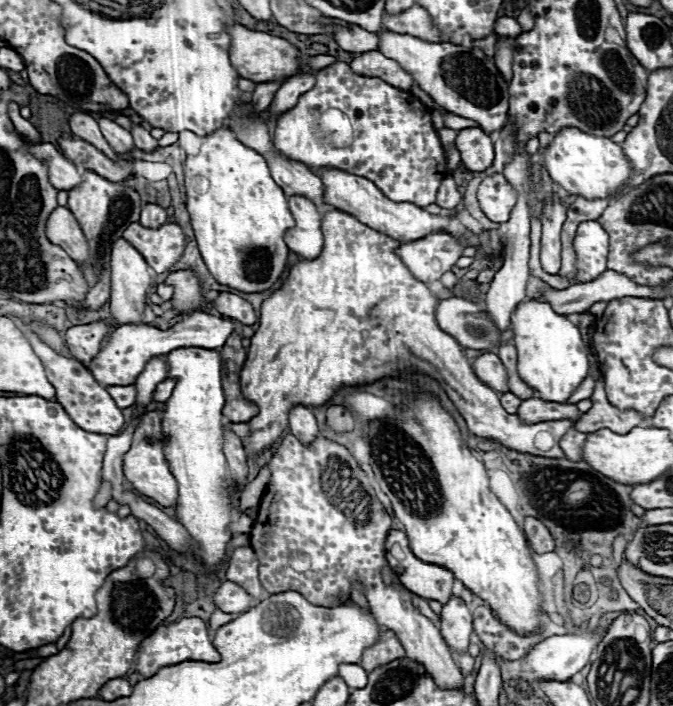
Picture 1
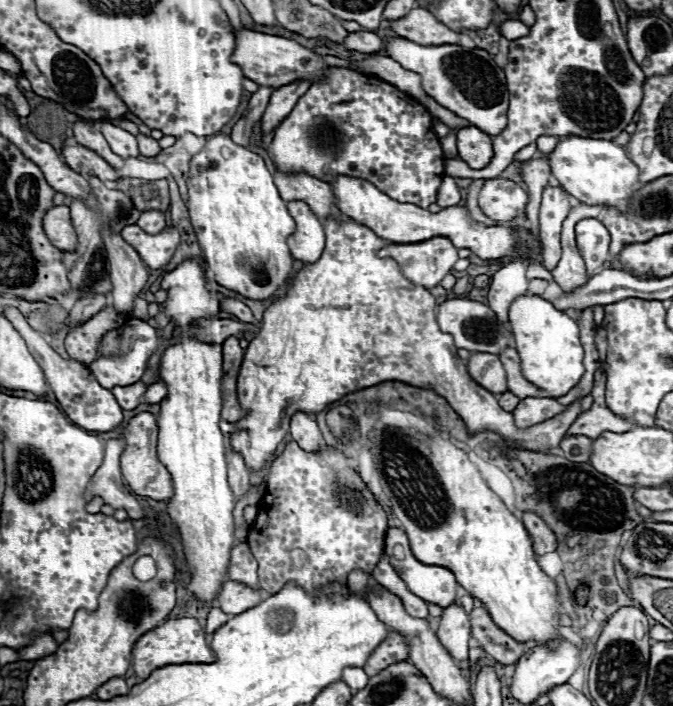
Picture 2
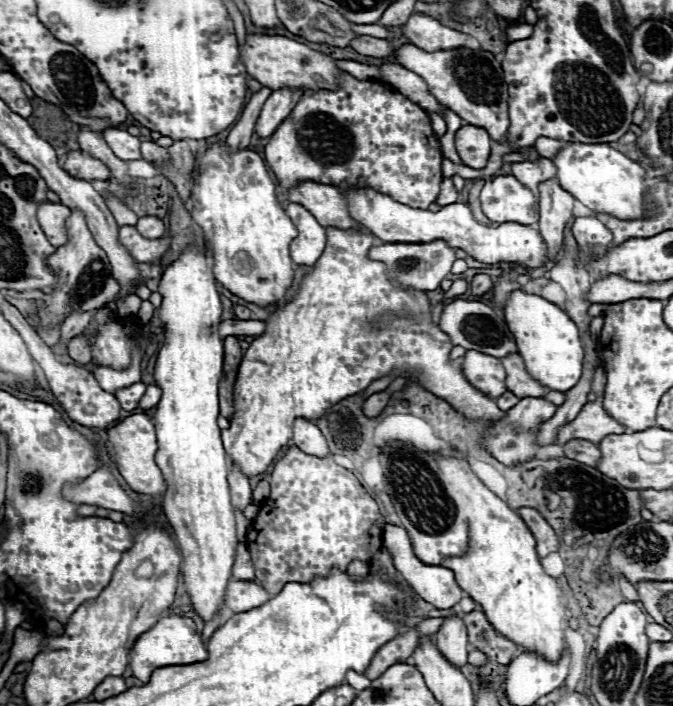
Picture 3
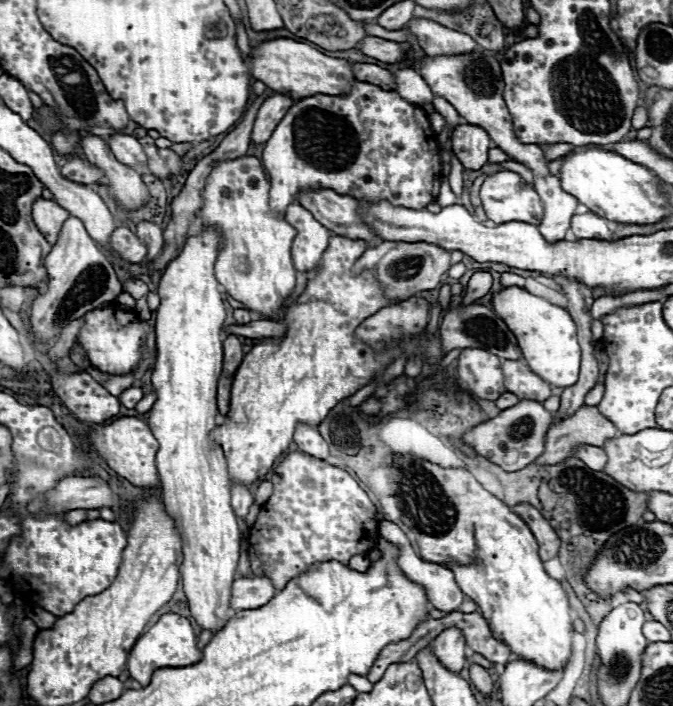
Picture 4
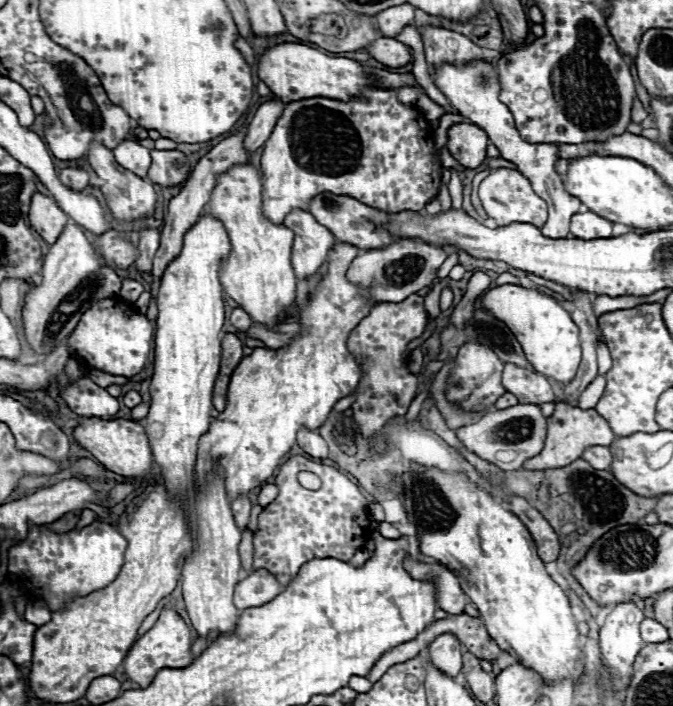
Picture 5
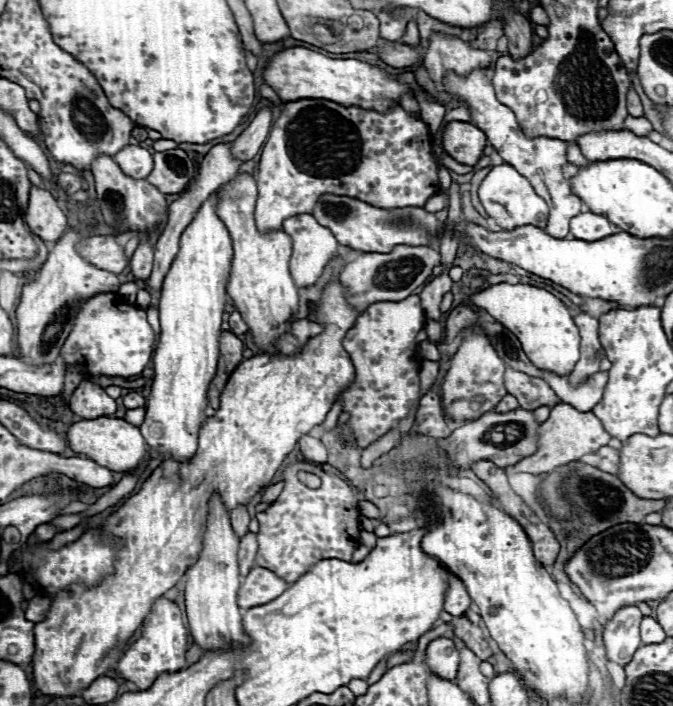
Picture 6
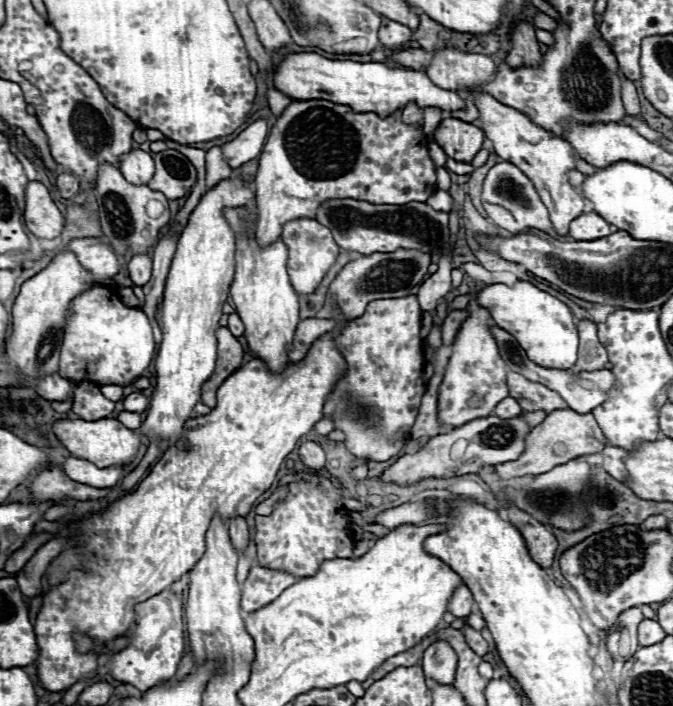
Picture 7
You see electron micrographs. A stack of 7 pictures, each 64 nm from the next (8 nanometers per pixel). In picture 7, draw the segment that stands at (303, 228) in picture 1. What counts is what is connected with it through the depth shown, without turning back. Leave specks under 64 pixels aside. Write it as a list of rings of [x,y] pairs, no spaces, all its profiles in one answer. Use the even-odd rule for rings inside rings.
[[[298,218],[298,220],[286,222],[282,238],[284,238],[288,252],[290,252],[288,276],[290,276],[294,290],[298,294],[314,292],[316,286],[320,284],[320,280],[324,278],[324,274],[328,272],[328,268],[336,262],[336,258],[340,254],[340,246],[334,242],[332,232],[326,226],[322,226],[320,222],[316,222],[314,218]]]

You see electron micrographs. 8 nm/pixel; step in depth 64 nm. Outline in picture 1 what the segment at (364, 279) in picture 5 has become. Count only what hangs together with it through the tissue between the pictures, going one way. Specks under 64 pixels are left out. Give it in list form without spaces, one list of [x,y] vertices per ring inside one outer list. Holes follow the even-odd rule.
[[[430,232],[430,236],[402,244],[396,254],[418,280],[430,282],[448,272],[462,256],[464,248],[466,246],[448,232]]]

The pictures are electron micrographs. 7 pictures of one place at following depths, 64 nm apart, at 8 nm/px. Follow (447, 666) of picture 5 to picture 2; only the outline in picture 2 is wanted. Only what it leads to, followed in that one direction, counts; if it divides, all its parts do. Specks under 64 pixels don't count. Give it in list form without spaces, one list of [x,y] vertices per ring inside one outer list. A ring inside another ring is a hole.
[[[450,604],[442,612],[440,628],[436,630],[442,646],[456,658],[468,658],[468,640],[470,640],[470,618],[460,604]]]

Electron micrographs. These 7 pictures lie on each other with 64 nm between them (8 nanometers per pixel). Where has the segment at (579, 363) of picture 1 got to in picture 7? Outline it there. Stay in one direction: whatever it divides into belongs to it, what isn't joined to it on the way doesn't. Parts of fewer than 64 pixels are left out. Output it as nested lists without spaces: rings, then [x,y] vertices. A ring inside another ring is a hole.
[[[516,282],[512,286],[490,284],[480,294],[476,294],[474,300],[480,306],[490,308],[494,322],[510,332],[536,364],[558,370],[568,370],[574,366],[578,358],[578,330],[570,308],[558,298],[542,292],[530,282]]]

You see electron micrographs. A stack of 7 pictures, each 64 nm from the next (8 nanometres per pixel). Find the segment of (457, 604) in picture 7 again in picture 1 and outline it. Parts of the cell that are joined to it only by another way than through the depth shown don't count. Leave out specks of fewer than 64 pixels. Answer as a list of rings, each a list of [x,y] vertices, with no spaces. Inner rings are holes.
[[[392,530],[386,540],[386,558],[392,570],[398,574],[400,582],[414,594],[422,598],[432,598],[442,604],[452,596],[454,574],[444,566],[424,562],[414,556],[408,546],[406,532]]]

